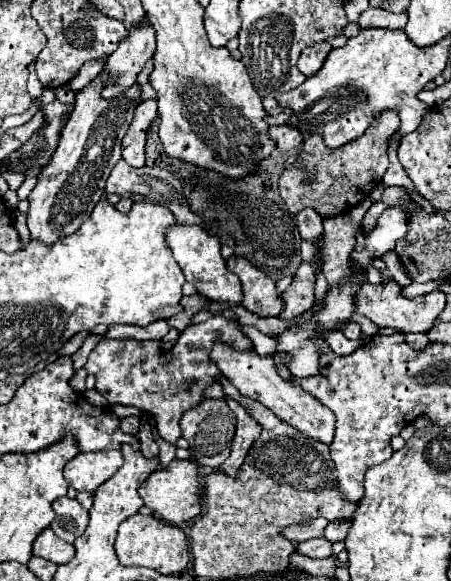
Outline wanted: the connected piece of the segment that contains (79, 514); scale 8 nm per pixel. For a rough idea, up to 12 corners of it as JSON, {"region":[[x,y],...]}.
{"region":[[58,498],[50,528],[74,542],[88,526],[88,510],[78,500]]}

